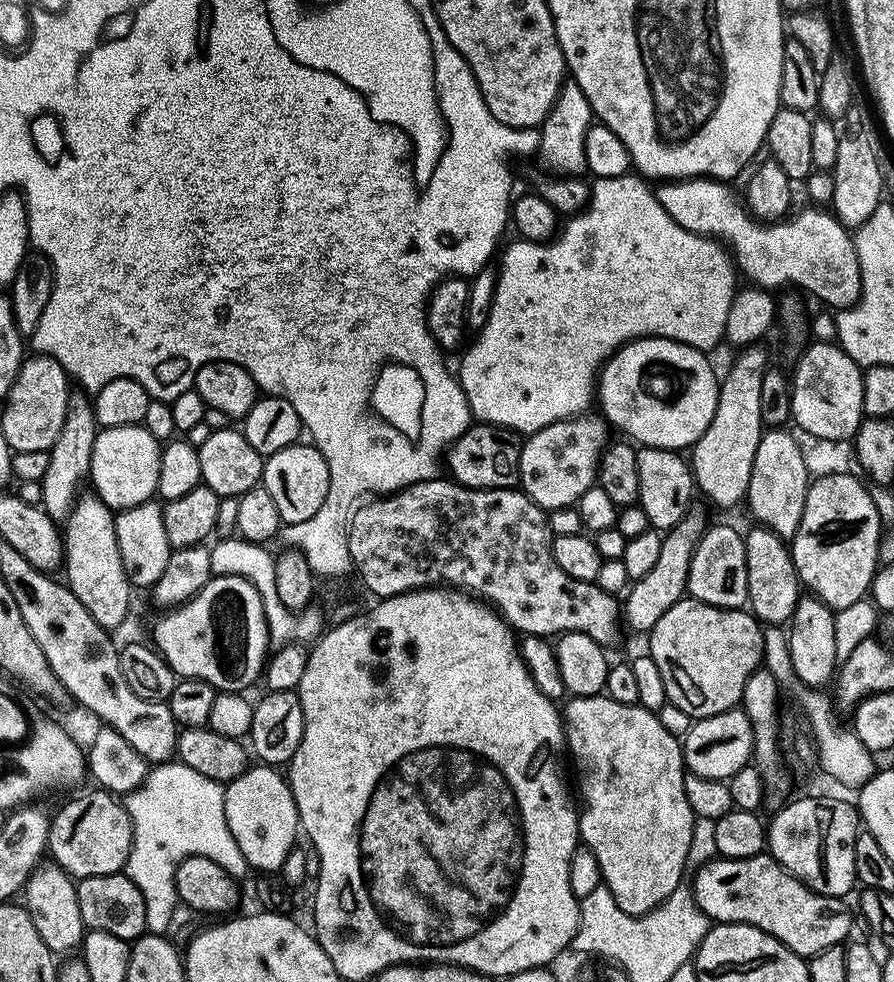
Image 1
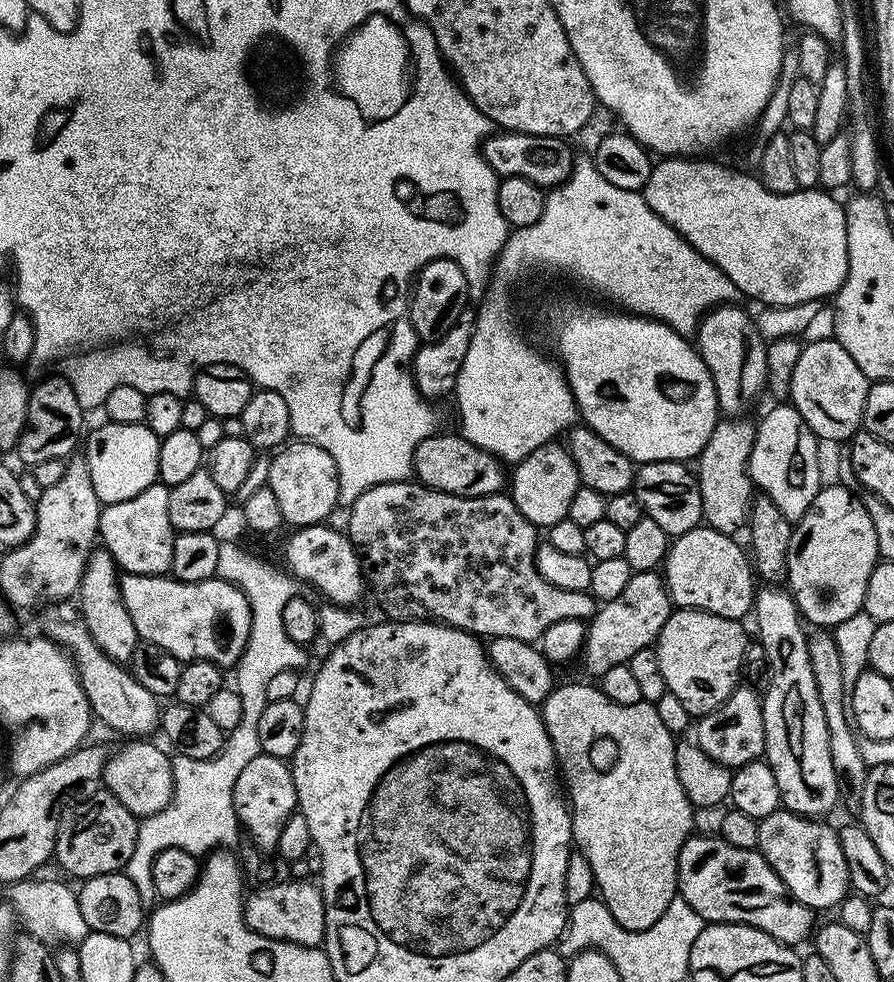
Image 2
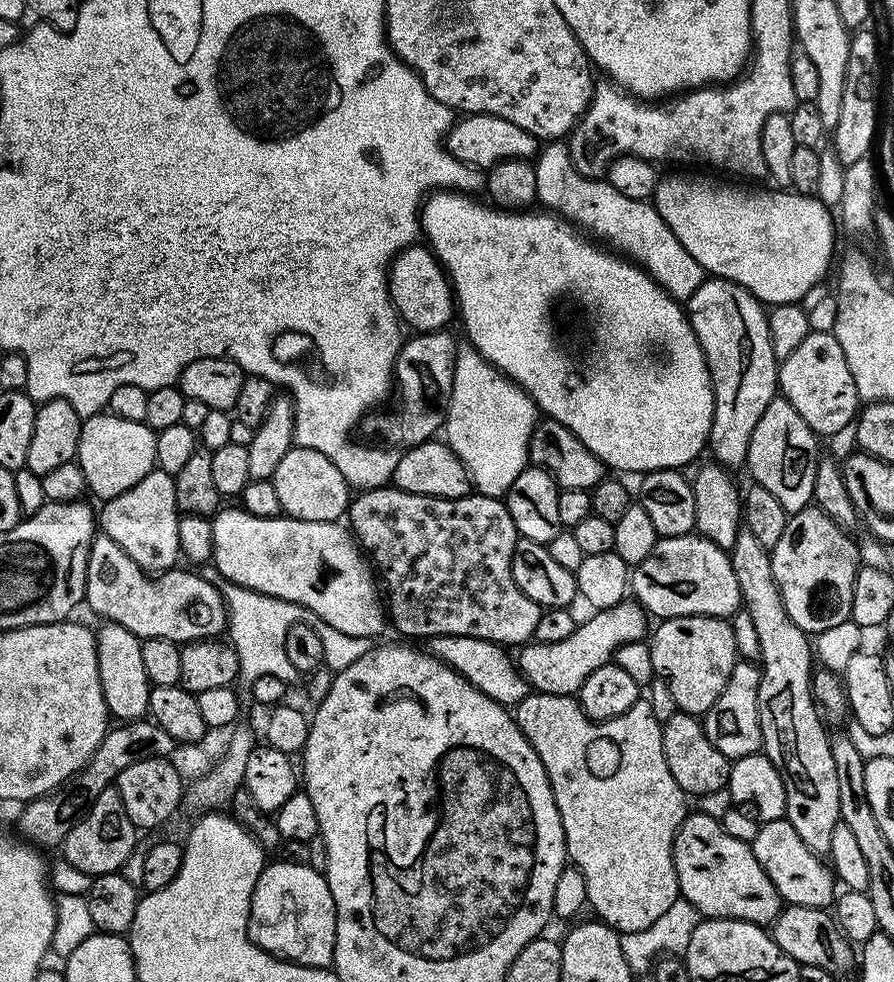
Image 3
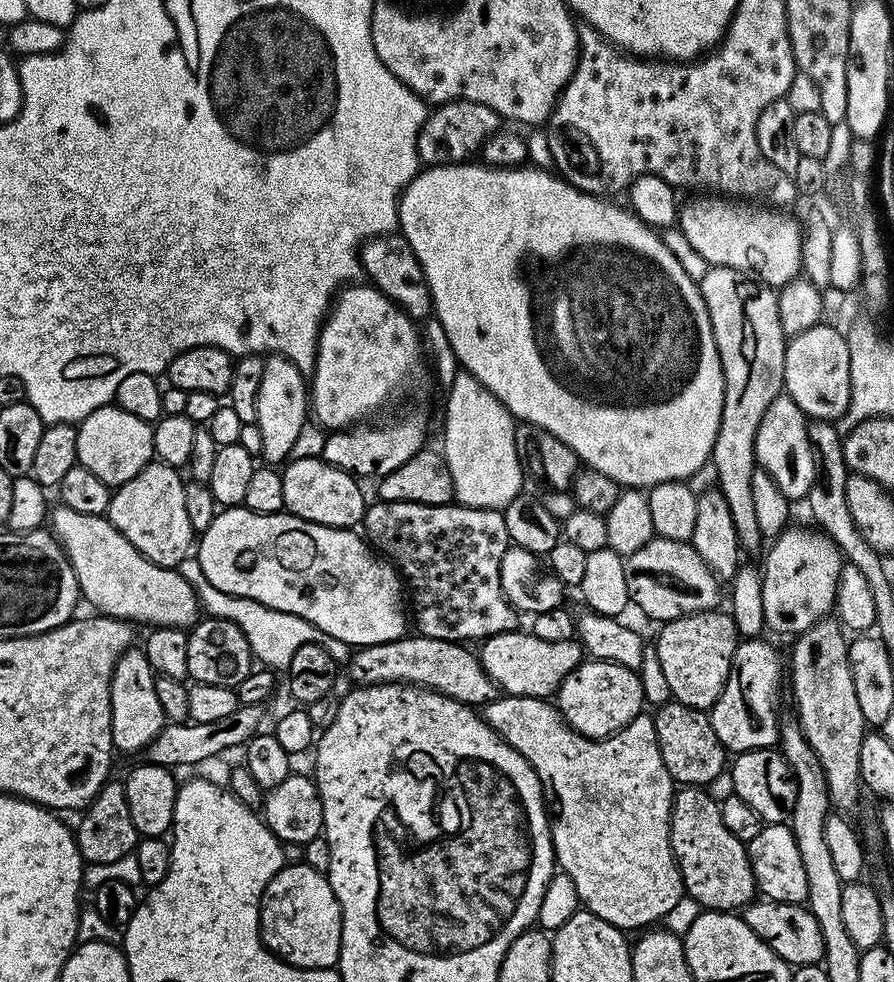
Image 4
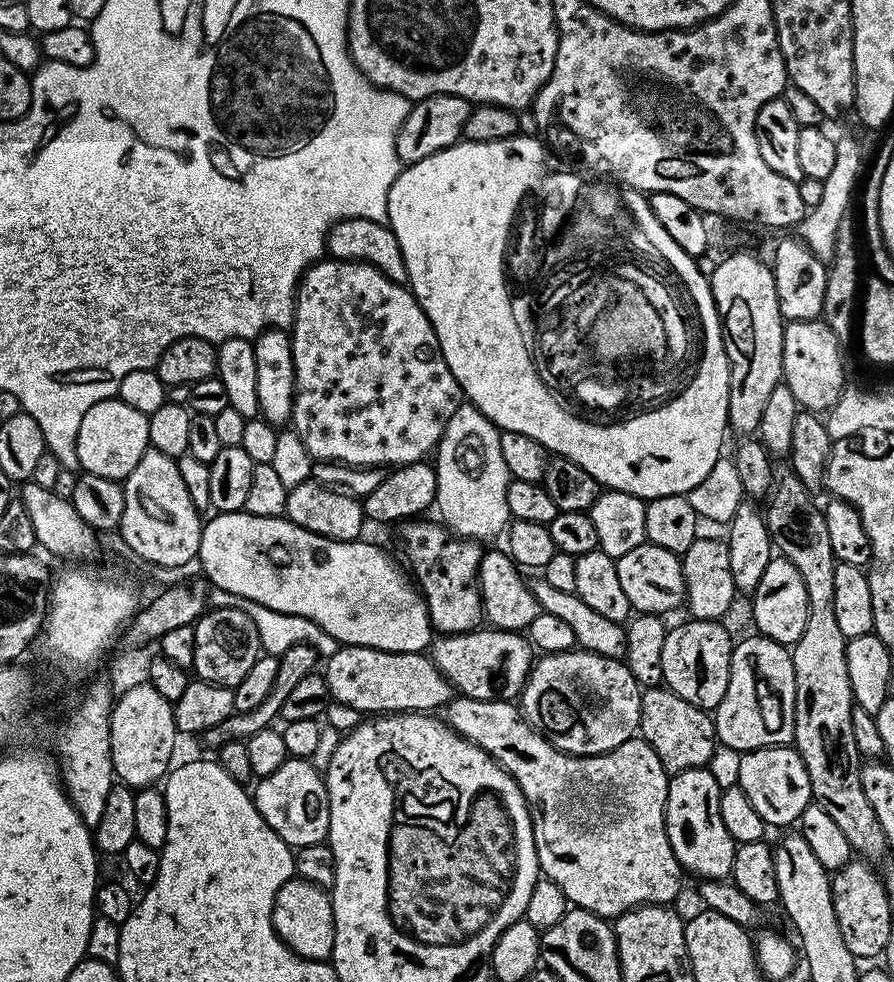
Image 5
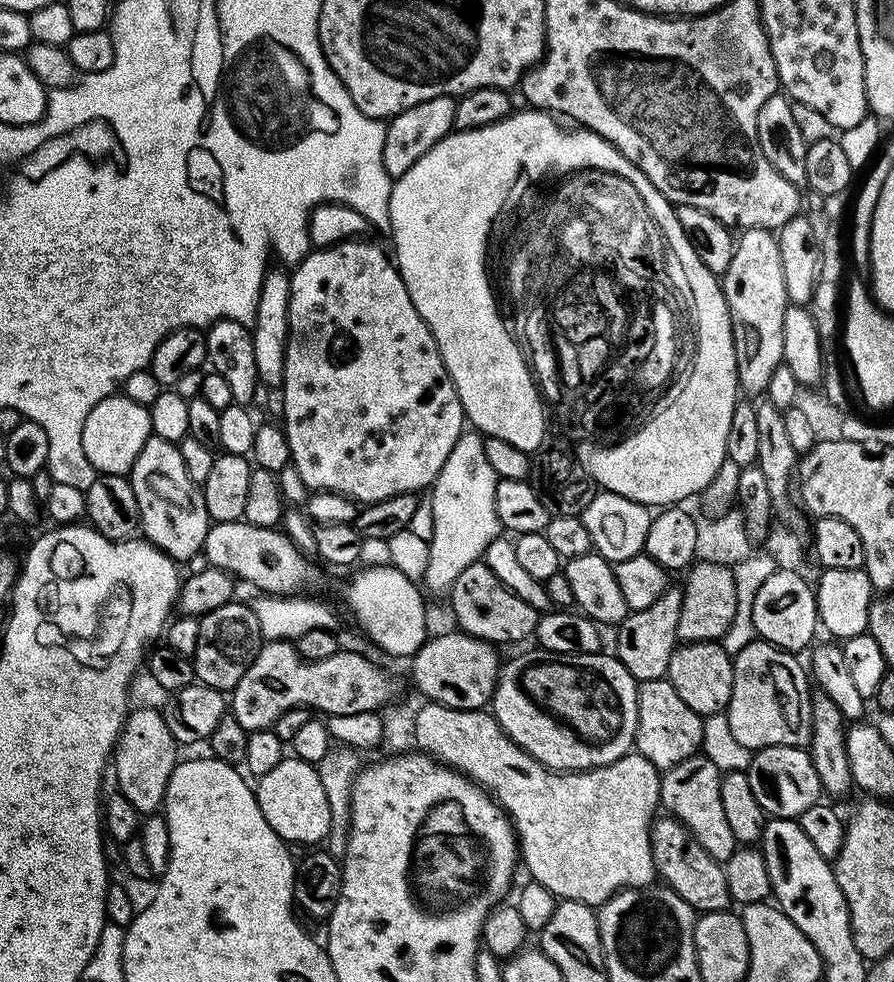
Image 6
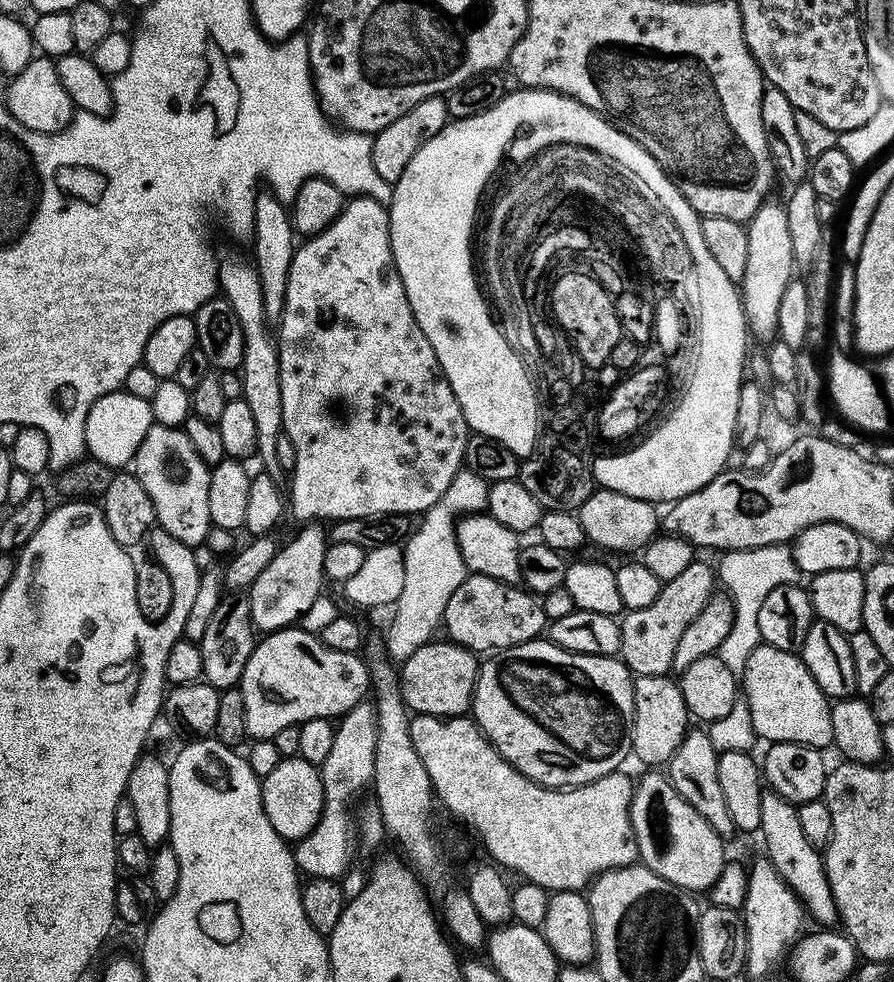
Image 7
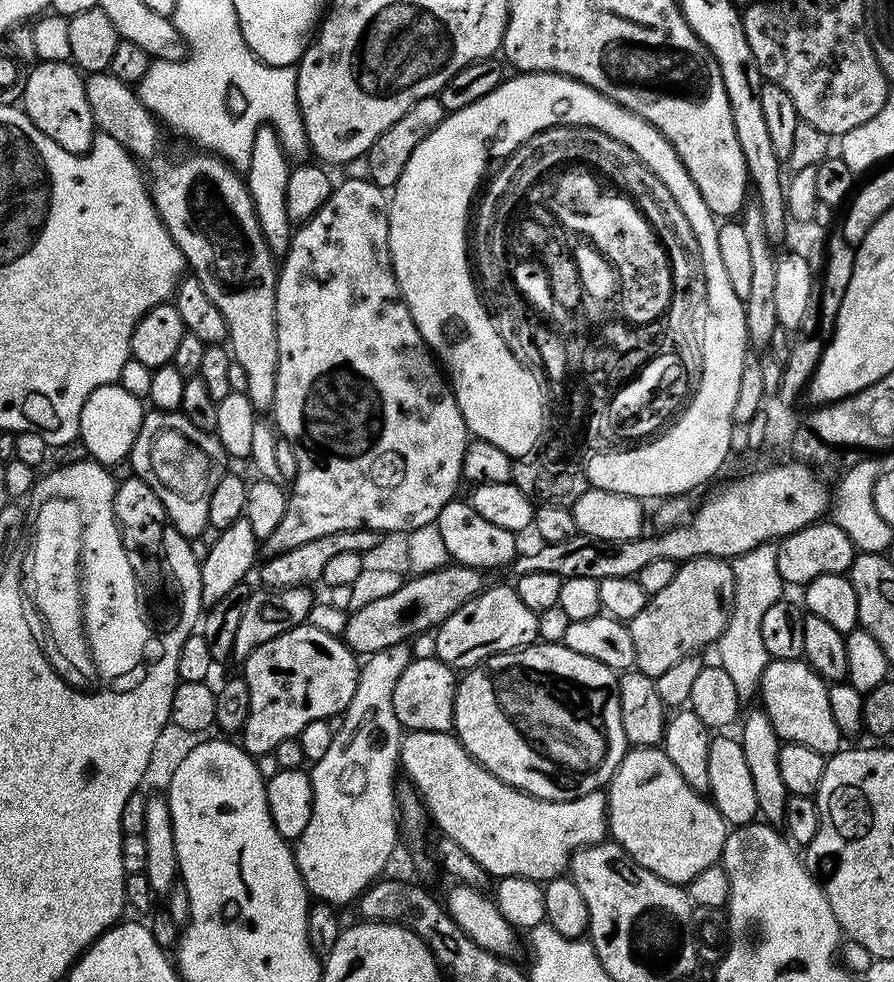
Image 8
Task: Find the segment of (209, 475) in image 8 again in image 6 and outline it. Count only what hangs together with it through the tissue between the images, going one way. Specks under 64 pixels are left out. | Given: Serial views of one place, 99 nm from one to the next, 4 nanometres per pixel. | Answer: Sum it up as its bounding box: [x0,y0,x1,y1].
[130,435,210,560]

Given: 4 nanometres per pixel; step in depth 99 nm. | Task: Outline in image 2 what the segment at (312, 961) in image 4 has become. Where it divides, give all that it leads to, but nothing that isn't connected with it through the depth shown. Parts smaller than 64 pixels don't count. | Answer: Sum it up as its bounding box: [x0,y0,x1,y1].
[244,882,325,947]

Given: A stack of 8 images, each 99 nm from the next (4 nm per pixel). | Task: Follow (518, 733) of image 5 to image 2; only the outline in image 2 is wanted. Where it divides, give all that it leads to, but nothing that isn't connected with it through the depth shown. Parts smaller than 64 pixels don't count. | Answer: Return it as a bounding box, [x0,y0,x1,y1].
[540,683,694,932]

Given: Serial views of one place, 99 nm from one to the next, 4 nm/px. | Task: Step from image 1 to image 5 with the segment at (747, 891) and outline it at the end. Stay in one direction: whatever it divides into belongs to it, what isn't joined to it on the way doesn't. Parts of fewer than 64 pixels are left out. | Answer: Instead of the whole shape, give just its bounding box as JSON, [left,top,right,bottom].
[664,766,738,881]

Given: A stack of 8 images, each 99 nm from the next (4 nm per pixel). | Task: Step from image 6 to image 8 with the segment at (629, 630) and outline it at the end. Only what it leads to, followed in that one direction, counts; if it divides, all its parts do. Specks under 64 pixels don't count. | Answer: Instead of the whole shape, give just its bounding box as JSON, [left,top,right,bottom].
[627,556,734,678]

